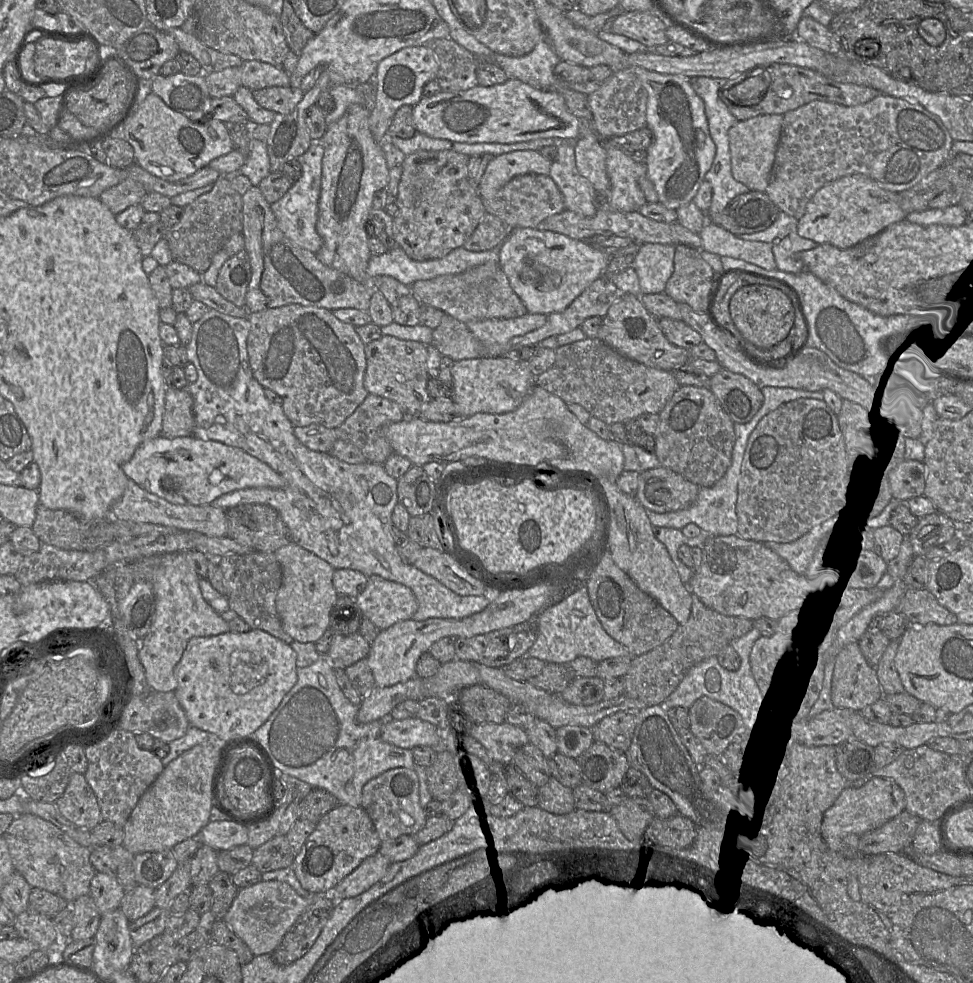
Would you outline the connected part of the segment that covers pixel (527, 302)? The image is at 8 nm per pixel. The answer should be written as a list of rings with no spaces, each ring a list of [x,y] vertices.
[[[514,228],[500,245],[499,266],[529,314],[549,315],[566,309],[587,287],[603,276],[611,251],[537,228]]]

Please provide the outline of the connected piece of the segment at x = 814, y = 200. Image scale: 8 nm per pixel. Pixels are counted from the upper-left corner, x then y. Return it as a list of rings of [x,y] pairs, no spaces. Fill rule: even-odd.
[[[856,173],[831,181],[814,194],[806,205],[804,215],[798,220],[797,233],[818,245],[829,244],[839,249],[848,249],[889,225],[906,219],[906,216],[899,205],[899,193],[888,191],[868,176]]]

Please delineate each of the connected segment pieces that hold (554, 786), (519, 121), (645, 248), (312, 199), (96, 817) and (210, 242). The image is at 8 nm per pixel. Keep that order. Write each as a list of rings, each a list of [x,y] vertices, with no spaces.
[[[550,779],[539,786],[538,806],[556,814],[564,814],[575,808],[573,788],[559,780]]]
[[[517,79],[490,87],[476,86],[460,92],[440,92],[424,97],[412,108],[416,132],[436,139],[460,143],[510,144],[544,138],[576,140],[580,133],[580,120],[567,108],[563,96],[557,91],[537,89]]]
[[[640,244],[631,267],[638,275],[641,294],[662,293],[674,271],[675,245]]]
[[[321,139],[312,140],[308,150],[296,158],[302,168],[300,178],[293,183],[290,189],[278,201],[271,204],[271,210],[277,220],[278,228],[284,235],[299,247],[315,254],[322,247],[322,239],[316,231],[316,222],[318,219],[323,156],[324,147],[321,145]]]
[[[72,772],[65,791],[54,803],[63,817],[80,828],[92,830],[102,821],[97,798],[83,774]]]
[[[221,176],[208,193],[200,195],[183,208],[180,220],[164,231],[163,238],[168,242],[173,261],[185,264],[202,274],[228,239],[241,232],[242,195],[231,186],[226,177]]]

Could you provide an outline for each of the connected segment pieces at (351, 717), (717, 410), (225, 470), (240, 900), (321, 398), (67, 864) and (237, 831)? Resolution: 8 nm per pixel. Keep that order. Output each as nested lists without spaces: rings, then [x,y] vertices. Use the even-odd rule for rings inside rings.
[[[326,657],[305,668],[297,667],[297,682],[284,696],[278,708],[252,735],[262,744],[279,772],[321,788],[336,797],[339,804],[360,807],[363,786],[381,773],[399,767],[414,770],[416,765],[411,749],[392,745],[381,738],[381,728],[386,719],[369,723],[356,720],[358,706],[351,703],[341,691],[335,669]]]
[[[680,386],[659,413],[655,454],[661,464],[701,488],[719,481],[732,460],[736,441],[734,422],[707,387]]]
[[[159,435],[143,442],[133,457],[122,465],[126,476],[147,491],[180,505],[210,505],[218,497],[246,488],[284,488],[285,479],[269,465],[246,453],[238,447],[228,446],[218,441],[201,440],[194,436],[173,439]]]
[[[278,880],[260,881],[240,888],[223,918],[226,925],[249,947],[254,956],[272,954],[297,919],[314,902],[332,901],[331,893],[300,896],[289,884]]]
[[[300,304],[253,312],[248,317],[250,332],[247,338],[248,361],[255,379],[282,398],[282,408],[294,427],[319,424],[339,427],[368,396],[364,387],[367,368],[365,344],[356,328],[336,318],[331,310]]]
[[[22,813],[14,817],[3,837],[15,871],[33,888],[54,893],[68,903],[90,893],[90,882],[96,874],[90,863],[91,849],[84,847],[49,821]]]
[[[230,820],[209,821],[200,831],[200,844],[216,851],[225,851],[247,844],[248,827]]]

